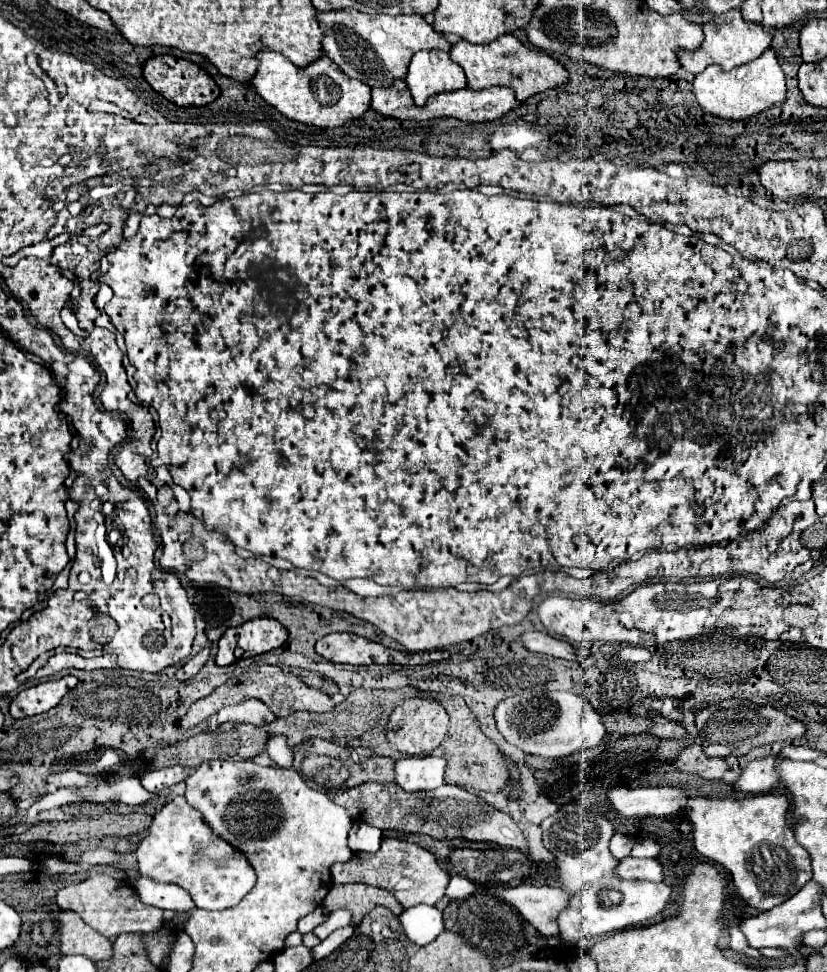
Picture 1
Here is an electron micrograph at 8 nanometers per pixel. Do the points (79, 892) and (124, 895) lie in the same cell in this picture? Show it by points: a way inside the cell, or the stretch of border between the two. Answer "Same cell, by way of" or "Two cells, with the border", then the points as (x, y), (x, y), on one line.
Same cell, by way of (102, 899)

